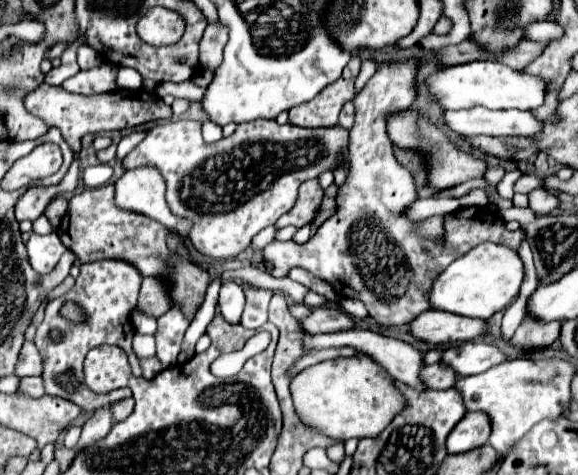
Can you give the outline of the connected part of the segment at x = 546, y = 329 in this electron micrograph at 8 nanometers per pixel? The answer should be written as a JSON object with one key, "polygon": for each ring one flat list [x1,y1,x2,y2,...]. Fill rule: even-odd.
{"polygon":[[525,315,521,325,517,327,515,335,511,337,511,343,517,349,537,349,547,347,559,337,561,323,559,321,539,321,533,315]]}

